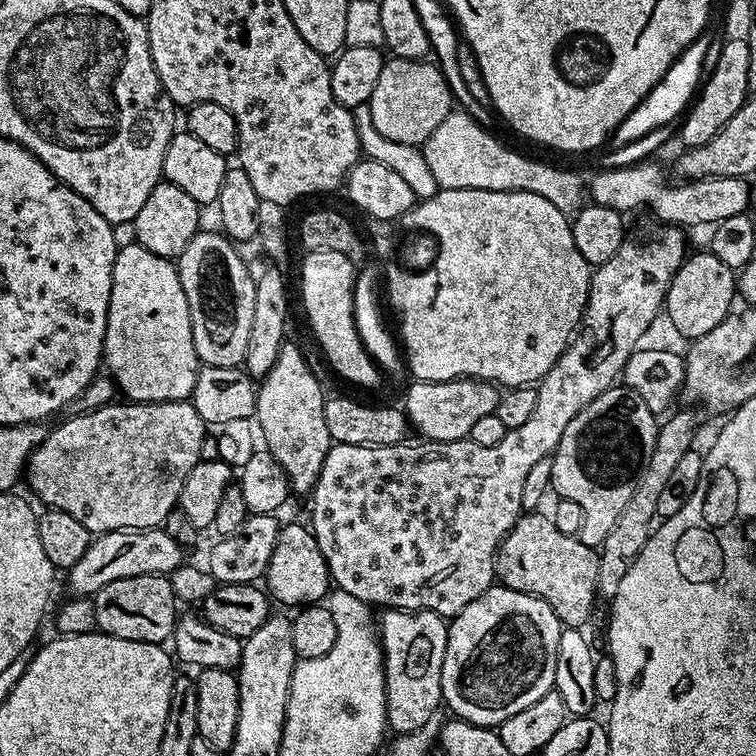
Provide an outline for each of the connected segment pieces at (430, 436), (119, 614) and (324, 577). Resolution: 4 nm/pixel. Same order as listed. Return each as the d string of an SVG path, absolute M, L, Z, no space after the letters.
M416 380L408 388L404 396L403 411L408 417L408 423L413 429L421 432L425 441L463 440L470 430L486 414L495 412L498 406L497 385L489 384L487 380L447 380L446 382L426 382Z
M167 575L118 578L95 594L96 627L107 636L163 645L176 629L178 601Z
M285 523L278 534L278 542L274 542L274 552L270 554L266 573L266 591L273 601L280 604L296 604L307 606L321 603L330 592L328 563L322 558L322 550L318 550L318 542L314 538L311 527L300 524Z

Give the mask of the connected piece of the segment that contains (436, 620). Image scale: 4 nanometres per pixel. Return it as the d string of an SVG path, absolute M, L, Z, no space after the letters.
M389 608L379 613L378 637L383 648L388 728L396 734L418 730L430 714L442 708L442 662L448 641L445 617L433 612Z

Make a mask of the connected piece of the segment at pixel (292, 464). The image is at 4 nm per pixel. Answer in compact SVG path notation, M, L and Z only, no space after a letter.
M291 342L281 344L280 353L274 366L259 381L254 420L258 425L259 435L261 437L264 435L263 447L276 459L278 466L282 466L282 470L288 475L288 487L293 493L311 493L313 486L318 482L322 466L326 462L326 454L331 450L334 443L330 430L326 430L325 399L326 392L320 389L320 380L312 373L307 358Z

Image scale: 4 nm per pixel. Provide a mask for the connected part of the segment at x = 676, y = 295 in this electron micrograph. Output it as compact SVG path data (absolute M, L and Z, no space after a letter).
M710 250L704 252L696 252L687 257L684 263L680 265L680 269L674 274L674 278L670 282L667 292L664 294L663 311L668 312L668 320L672 323L672 328L680 336L685 336L685 341L691 342L702 338L702 334L710 334L710 330L714 330L714 326L718 326L718 322L722 322L733 311L732 299L735 301L738 296L738 276L730 266L726 266L726 262L714 258L714 254Z

